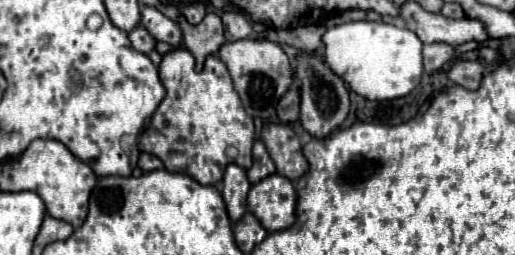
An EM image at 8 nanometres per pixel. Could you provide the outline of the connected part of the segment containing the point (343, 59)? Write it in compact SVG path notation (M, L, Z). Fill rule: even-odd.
M357 20L325 30L321 40L325 44L325 62L329 68L363 98L395 100L407 96L421 80L423 42L407 28L385 22Z

